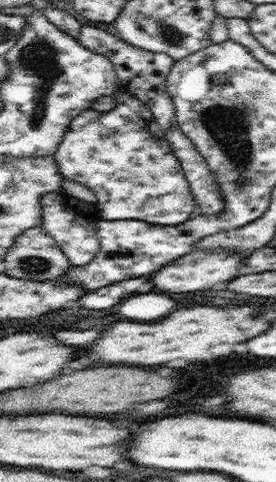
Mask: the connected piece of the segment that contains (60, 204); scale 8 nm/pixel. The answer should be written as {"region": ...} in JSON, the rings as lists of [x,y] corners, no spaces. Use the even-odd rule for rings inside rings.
{"region":[[[48,193],[40,195],[42,205],[42,227],[60,246],[72,266],[85,266],[99,252],[101,243],[96,233],[96,223],[100,221],[100,210],[97,204],[88,203],[69,194]]]}

